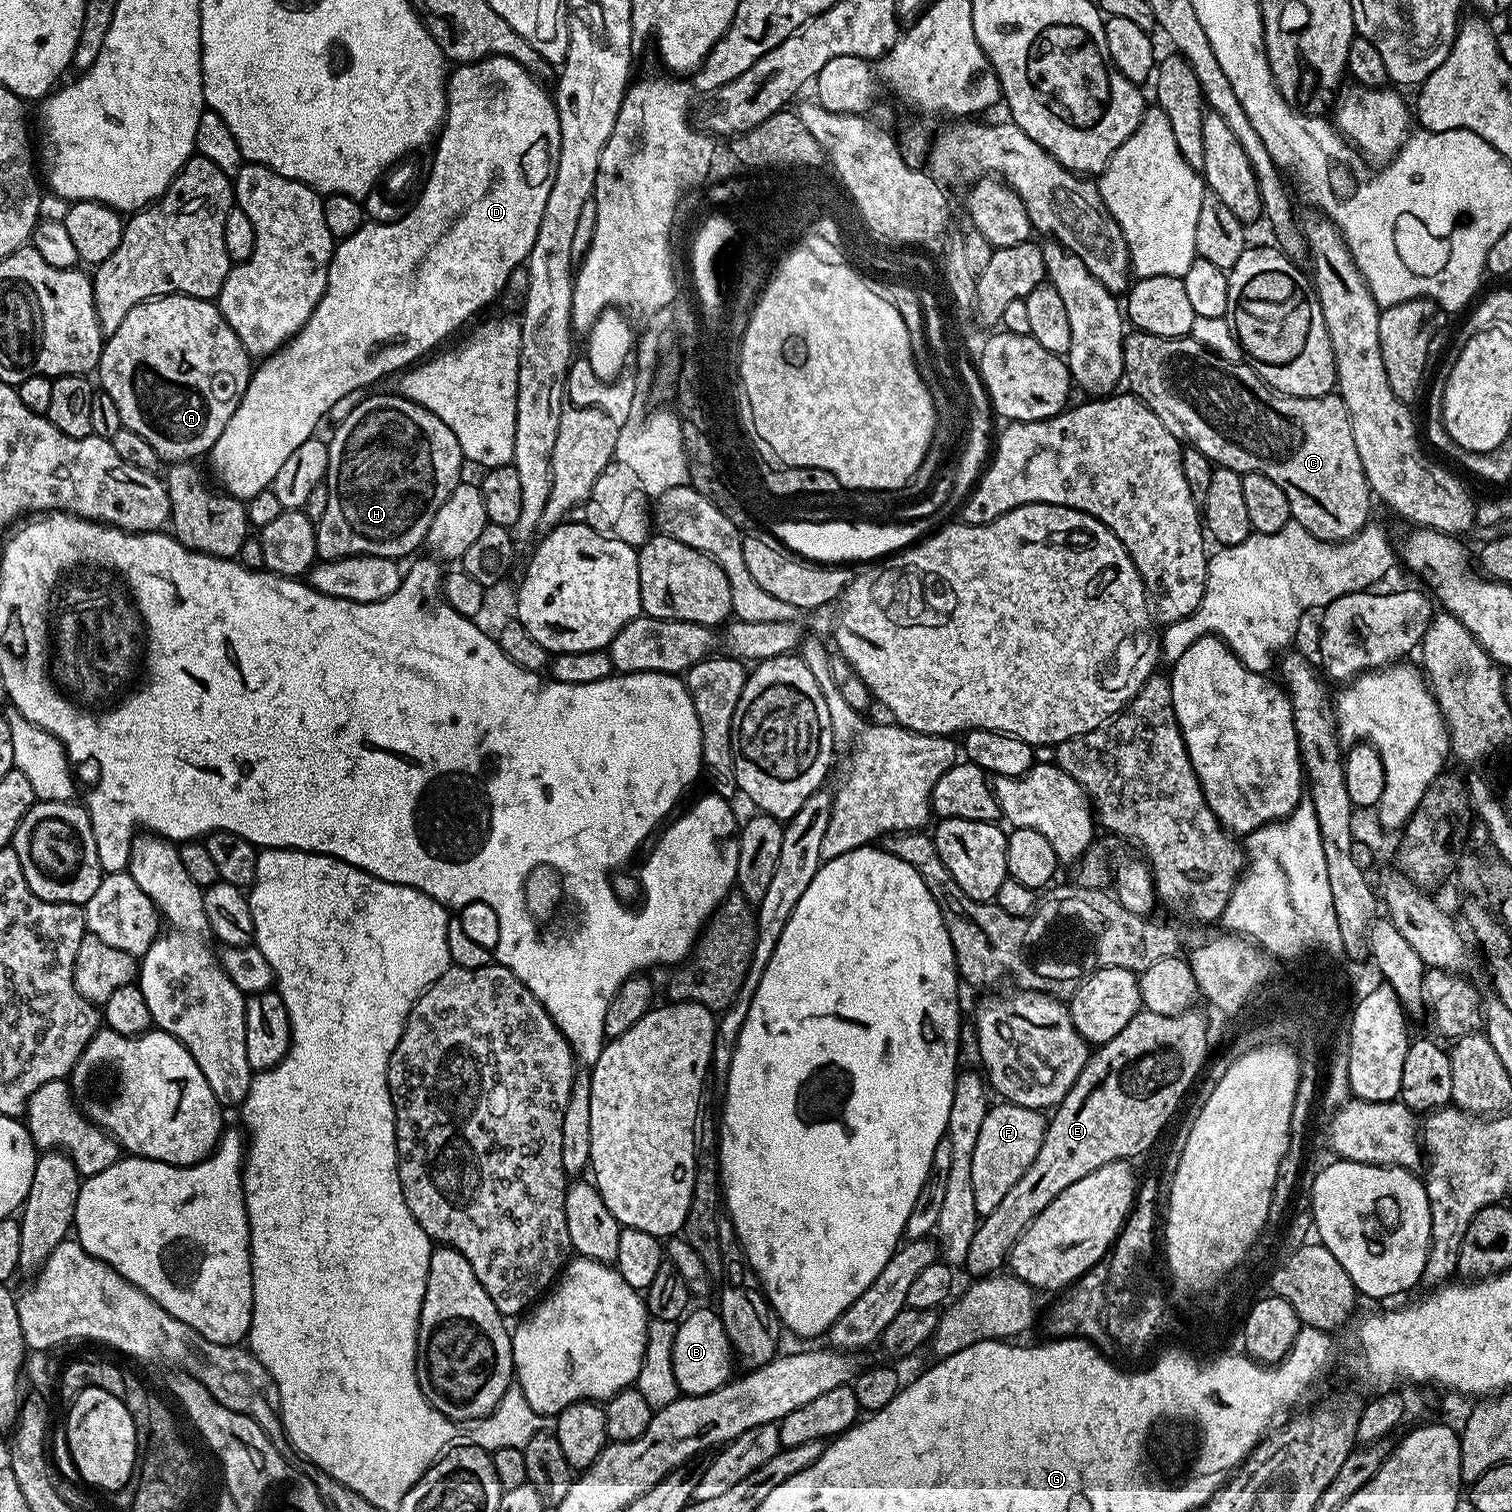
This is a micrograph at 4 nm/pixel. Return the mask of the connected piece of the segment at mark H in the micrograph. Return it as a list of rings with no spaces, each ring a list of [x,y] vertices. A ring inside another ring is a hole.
[[[393,394],[393,396],[371,396],[365,395],[364,400],[355,406],[354,410],[338,425],[331,429],[332,440],[327,441],[328,446],[328,475],[326,483],[328,485],[328,497],[326,498],[326,514],[315,521],[316,525],[316,555],[321,561],[340,560],[344,556],[381,556],[399,561],[400,556],[411,557],[416,547],[423,545],[428,539],[430,522],[434,522],[434,514],[442,510],[446,498],[456,489],[456,485],[461,483],[460,467],[466,464],[462,450],[459,448],[458,438],[454,431],[450,430],[446,422],[434,415],[430,410],[424,409],[422,405],[415,404],[406,399],[405,396]]]

